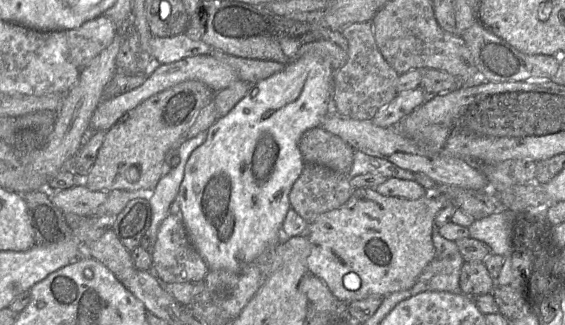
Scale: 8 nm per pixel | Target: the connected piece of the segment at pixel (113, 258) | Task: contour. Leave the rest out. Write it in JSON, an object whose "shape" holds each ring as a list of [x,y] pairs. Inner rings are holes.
{"shape":[[[107,228],[98,240],[84,243],[82,255],[101,262],[119,281],[128,278],[135,269],[131,252],[124,247],[110,228]]]}

